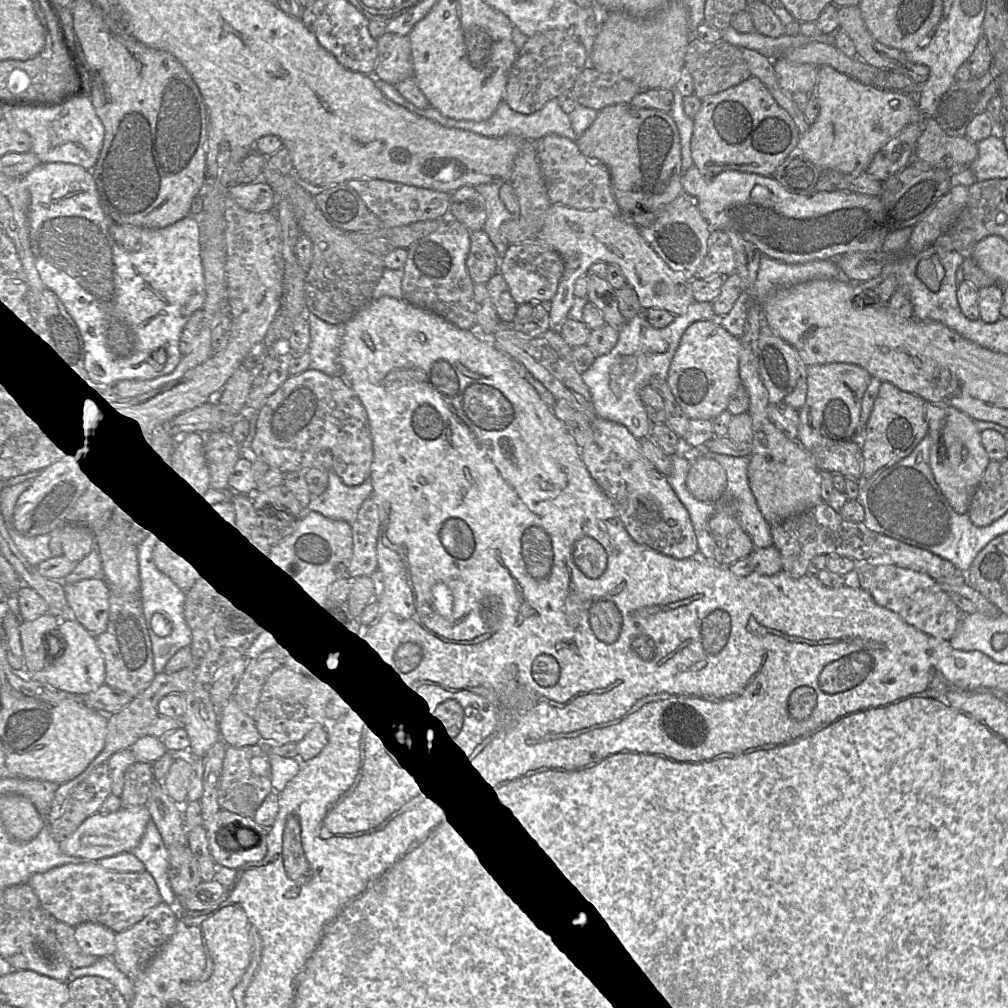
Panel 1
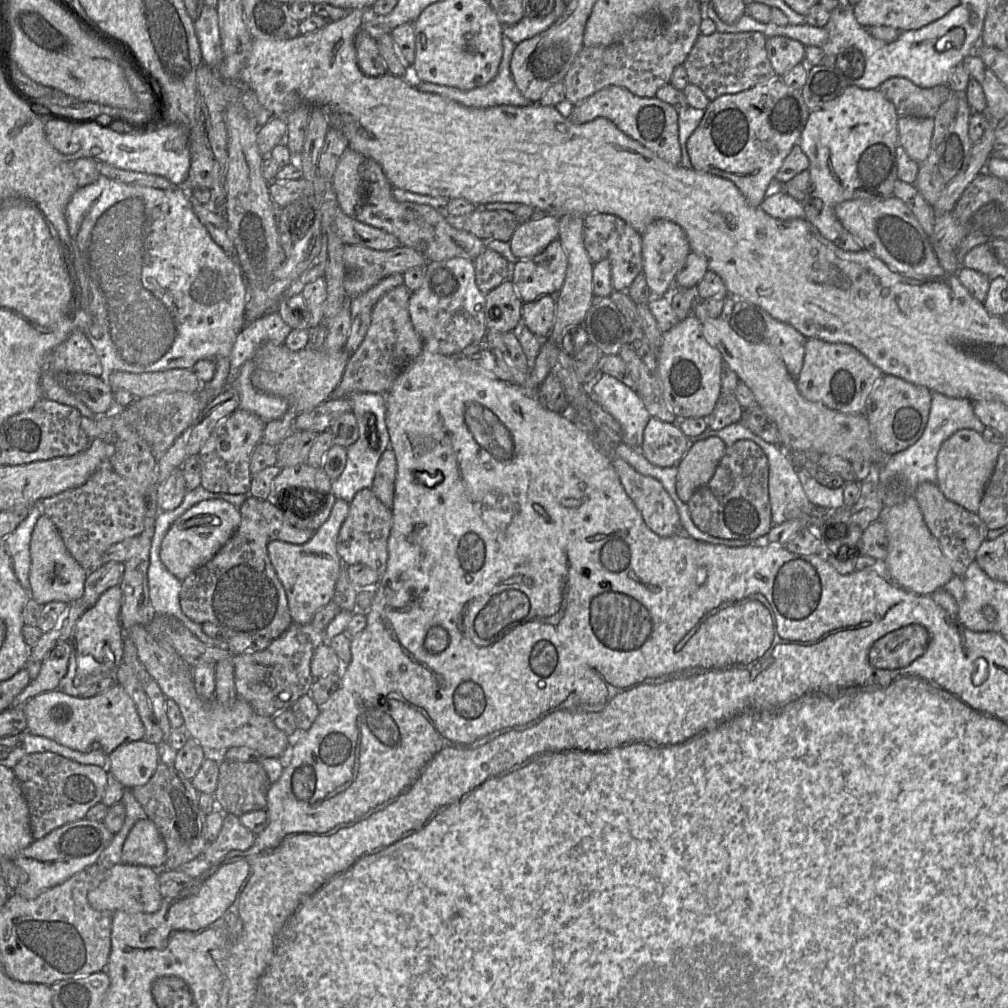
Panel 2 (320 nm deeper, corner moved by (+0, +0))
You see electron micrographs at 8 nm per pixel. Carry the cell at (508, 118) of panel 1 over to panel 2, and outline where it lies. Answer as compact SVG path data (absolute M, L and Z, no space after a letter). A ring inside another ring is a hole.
M502 35L502 58L498 72L493 80L484 86L463 91L458 88L434 84L418 83L421 92L438 94L446 99L456 101L472 108L489 108L500 105L525 107L532 103L518 91L510 71L510 62L515 44L506 35Z

